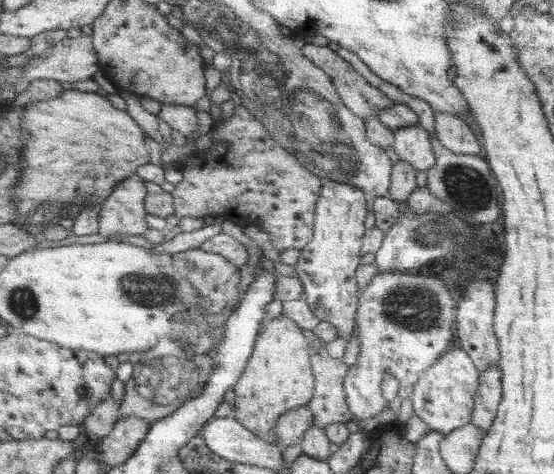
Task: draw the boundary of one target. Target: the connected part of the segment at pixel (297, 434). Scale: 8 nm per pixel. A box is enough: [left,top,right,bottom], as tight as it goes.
[276,405,315,448]

